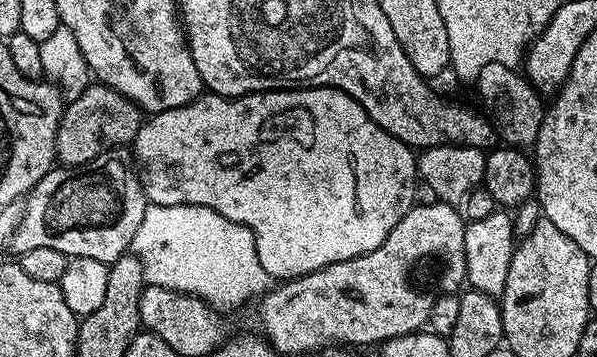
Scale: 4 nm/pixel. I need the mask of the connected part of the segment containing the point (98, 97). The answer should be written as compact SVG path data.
M94 82L78 99L72 100L61 112L61 121L55 139L56 162L62 167L78 167L95 157L116 152L117 147L132 144L143 122L141 108L115 89Z

